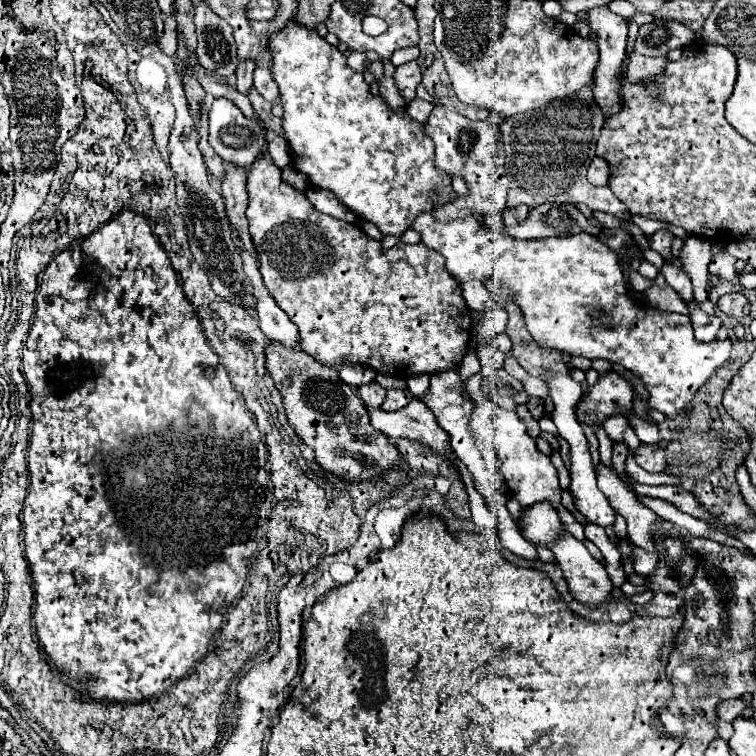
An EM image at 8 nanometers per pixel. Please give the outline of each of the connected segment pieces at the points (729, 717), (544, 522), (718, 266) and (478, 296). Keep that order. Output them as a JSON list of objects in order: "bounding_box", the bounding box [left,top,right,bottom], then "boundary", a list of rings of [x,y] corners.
[{"bounding_box":[722,699,750,721],"boundary":[[[732,699],[730,703],[722,703],[722,721],[734,721],[746,707],[750,707],[744,699]]]},{"bounding_box":[520,503,564,547],"boundary":[[[538,503],[526,509],[520,531],[530,543],[548,547],[558,537],[558,533],[564,531],[564,527],[558,521],[558,513],[554,511],[554,507],[550,507],[548,503]]]},{"bounding_box":[708,253,736,281],"boundary":[[[720,253],[720,255],[714,255],[714,257],[712,257],[708,271],[710,271],[710,273],[716,273],[720,279],[732,281],[732,279],[736,279],[734,263],[736,263],[736,259],[734,259],[730,253]]]},{"bounding_box":[462,281,490,311],"boundary":[[[470,281],[470,283],[462,285],[462,291],[464,291],[466,303],[474,311],[480,311],[490,301],[490,293],[482,281]]]}]

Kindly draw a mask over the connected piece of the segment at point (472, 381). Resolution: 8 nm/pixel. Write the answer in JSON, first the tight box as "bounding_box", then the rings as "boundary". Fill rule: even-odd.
{"bounding_box":[466,372,484,406],"boundary":[[[480,372],[472,375],[466,381],[467,391],[470,397],[475,400],[475,406],[480,405],[480,403],[484,403],[484,394],[482,392],[482,385],[481,385],[481,374]]]}

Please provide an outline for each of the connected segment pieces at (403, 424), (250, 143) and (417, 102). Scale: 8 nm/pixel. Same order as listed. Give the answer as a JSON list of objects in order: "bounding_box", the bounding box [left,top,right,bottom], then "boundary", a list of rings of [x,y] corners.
[{"bounding_box":[366,399,458,465],"boundary":[[[414,399],[414,403],[408,403],[398,411],[382,411],[382,407],[366,407],[366,411],[370,415],[370,423],[388,439],[418,439],[438,455],[448,457],[454,465],[458,463],[448,445],[446,431],[438,427],[434,413],[420,399]]]},{"bounding_box":[208,99,266,169],"boundary":[[[214,99],[212,107],[210,107],[210,119],[208,121],[210,121],[208,143],[220,155],[222,161],[248,169],[260,157],[260,153],[262,153],[262,149],[266,145],[266,133],[258,125],[258,121],[248,119],[232,101]]]},{"bounding_box":[406,99,434,121],"boundary":[[[414,99],[414,101],[410,101],[410,103],[406,105],[406,111],[408,111],[414,119],[420,119],[420,121],[426,121],[426,119],[430,117],[432,109],[434,109],[434,105],[428,103],[428,101],[422,101],[422,99]]]}]

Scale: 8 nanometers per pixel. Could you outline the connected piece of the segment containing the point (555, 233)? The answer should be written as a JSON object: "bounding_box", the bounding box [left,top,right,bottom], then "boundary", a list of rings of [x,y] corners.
{"bounding_box":[504,203,598,239],"boundary":[[[544,203],[530,209],[524,223],[504,227],[506,235],[516,239],[542,239],[542,237],[568,237],[574,233],[598,233],[588,219],[572,205]]]}

